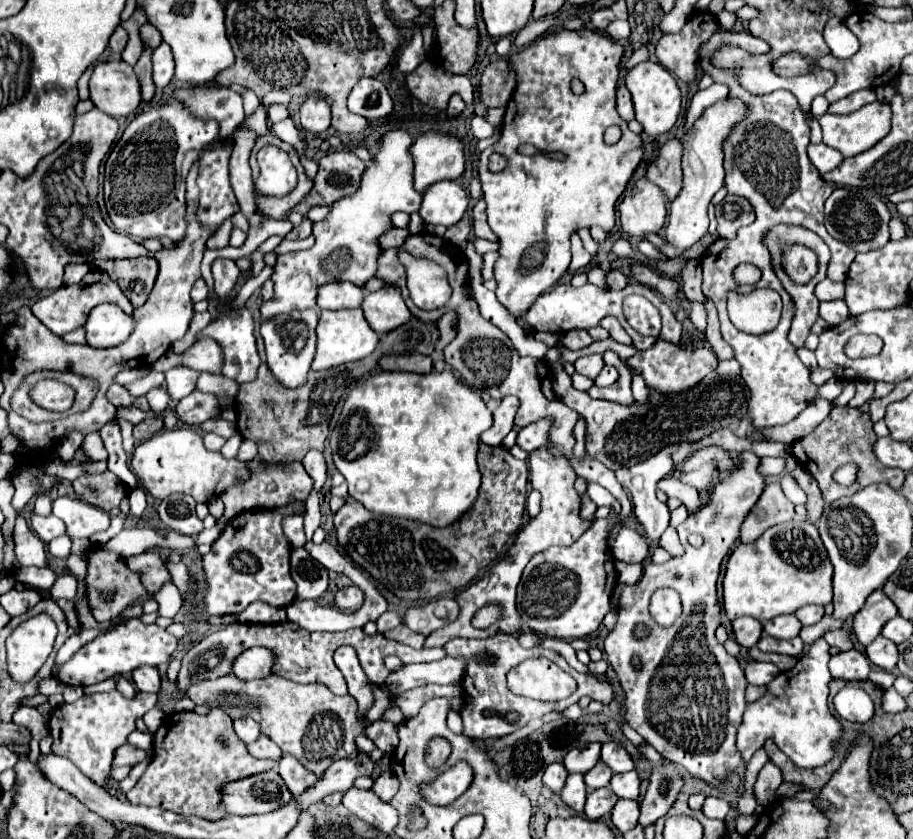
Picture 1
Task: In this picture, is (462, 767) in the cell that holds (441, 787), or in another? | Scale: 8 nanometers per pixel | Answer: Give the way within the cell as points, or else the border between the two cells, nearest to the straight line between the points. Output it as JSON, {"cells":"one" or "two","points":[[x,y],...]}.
{"cells":"one","points":[[438,785]]}

